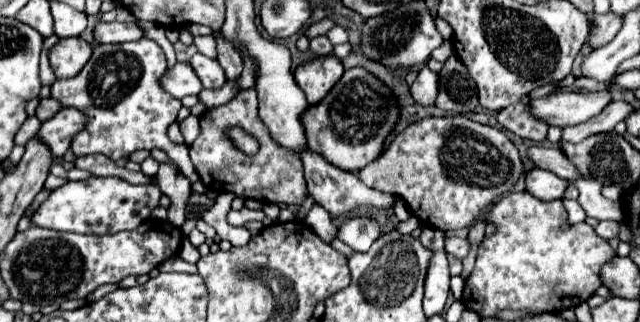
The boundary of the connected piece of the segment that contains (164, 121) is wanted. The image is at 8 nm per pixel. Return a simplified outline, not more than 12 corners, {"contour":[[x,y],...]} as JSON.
{"contour":[[151,39],[95,45],[51,97],[89,125],[75,155],[161,149],[191,183],[189,147],[167,137],[181,101],[157,85]]}

